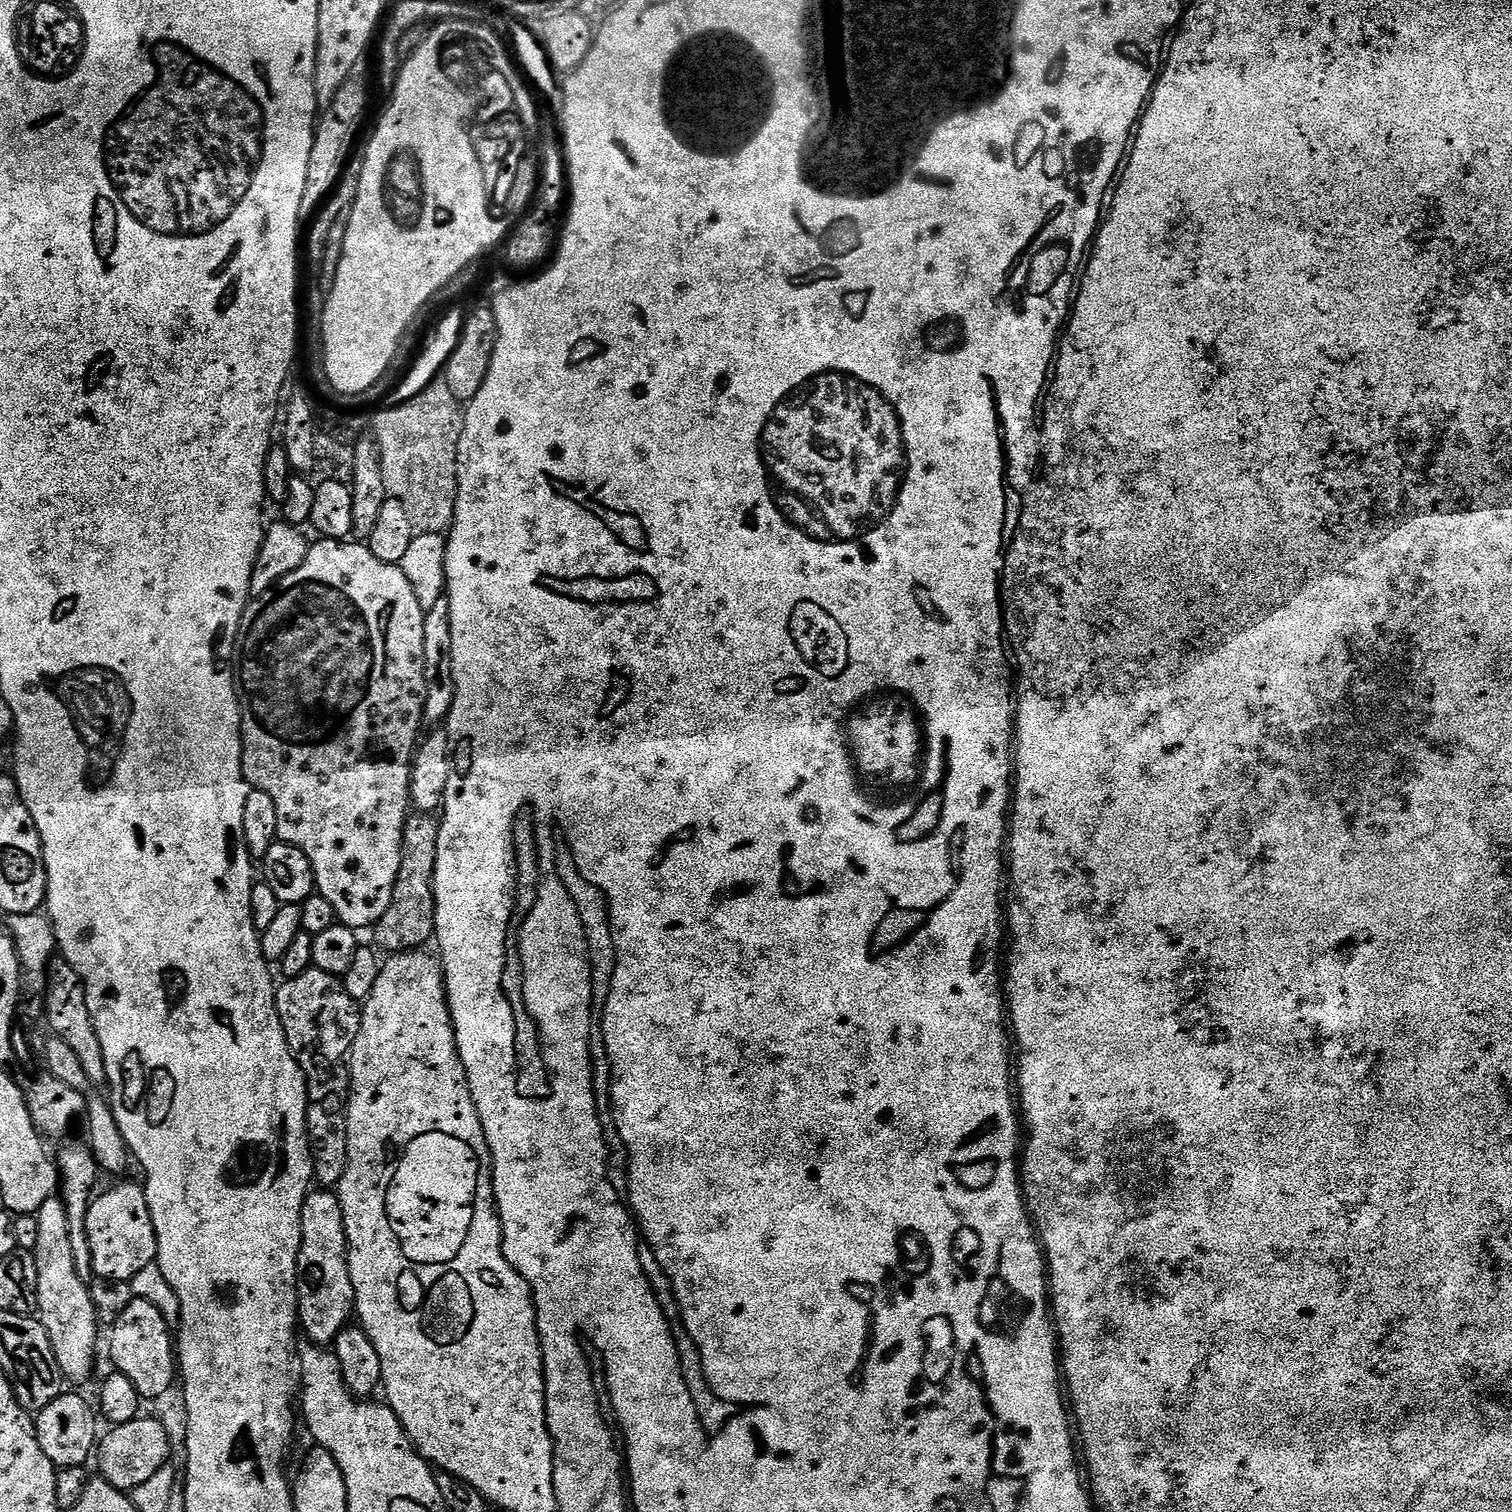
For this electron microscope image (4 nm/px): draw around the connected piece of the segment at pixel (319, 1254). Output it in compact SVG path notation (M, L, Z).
M312 1190L302 1206L302 1242L296 1263L298 1324L311 1343L335 1345L338 1334L349 1327L356 1311L356 1291L348 1269L348 1239L339 1195L332 1190Z

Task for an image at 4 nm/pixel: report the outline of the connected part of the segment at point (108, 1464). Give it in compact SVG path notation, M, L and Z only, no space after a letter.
M137 1418L109 1427L108 1433L101 1435L98 1440L98 1460L100 1456L99 1475L110 1486L120 1492L130 1494L138 1486L150 1482L158 1470L169 1463L168 1455L172 1452L172 1444L168 1441L168 1432L160 1420L144 1420Z

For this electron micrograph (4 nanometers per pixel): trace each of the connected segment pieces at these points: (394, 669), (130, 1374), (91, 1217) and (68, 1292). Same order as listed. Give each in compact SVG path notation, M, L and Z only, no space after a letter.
M317 539L309 547L306 554L306 562L294 570L294 574L286 574L272 587L269 592L255 597L244 611L244 617L240 623L240 635L238 637L238 691L240 694L240 717L242 718L242 734L244 735L244 777L248 779L249 785L255 791L270 794L274 801L274 810L278 810L278 834L277 841L281 844L298 846L306 858L310 858L310 866L314 870L316 879L316 892L330 906L334 906L336 918L345 928L361 930L360 928L371 929L390 910L390 898L394 898L394 882L398 882L398 870L402 866L402 850L404 849L404 827L410 815L410 784L412 778L412 760L416 757L417 747L422 739L422 731L425 727L424 707L426 706L426 674L424 673L424 639L422 638L422 626L424 625L424 614L426 609L418 602L418 594L414 594L414 586L406 578L399 564L387 564L378 558L368 549L367 543L349 542L348 540L326 540Z
M133 1299L126 1310L118 1318L116 1324L111 1325L112 1341L108 1348L112 1351L115 1371L126 1374L130 1382L134 1382L134 1390L145 1401L156 1400L164 1396L178 1380L178 1356L174 1351L174 1332L158 1314L157 1308L150 1306L150 1302Z
M116 1184L91 1201L85 1230L93 1255L93 1273L102 1280L131 1281L138 1270L157 1263L156 1231L144 1189L136 1184Z
M47 1200L35 1213L38 1222L38 1244L35 1248L38 1266L38 1319L49 1335L54 1358L65 1381L88 1380L96 1360L98 1321L89 1285L78 1278L70 1248L70 1224L64 1201Z

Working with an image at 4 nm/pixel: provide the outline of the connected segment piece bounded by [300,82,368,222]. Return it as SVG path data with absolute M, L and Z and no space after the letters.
M349 82L338 90L331 104L323 109L314 129L310 166L306 166L306 194L302 194L300 207L301 221L308 219L316 212L316 207L331 194L348 164L348 155L356 144L356 135L364 124L364 115L368 112L368 92L357 82Z

